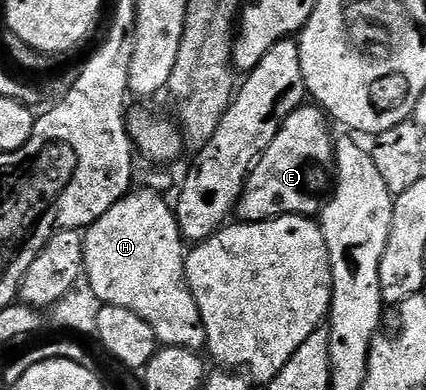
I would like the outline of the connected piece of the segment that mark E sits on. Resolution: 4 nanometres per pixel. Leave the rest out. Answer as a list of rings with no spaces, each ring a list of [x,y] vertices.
[[[320,106],[296,107],[283,121],[275,141],[253,164],[249,179],[235,212],[238,220],[246,223],[261,223],[276,215],[316,216],[325,206],[335,183],[337,148],[335,134],[329,128],[331,119]]]

